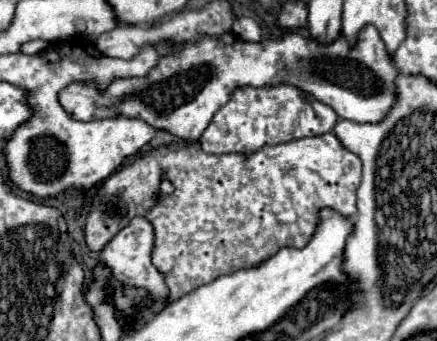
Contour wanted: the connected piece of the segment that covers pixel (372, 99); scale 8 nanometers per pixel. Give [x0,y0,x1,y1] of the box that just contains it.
[58,24,398,142]

